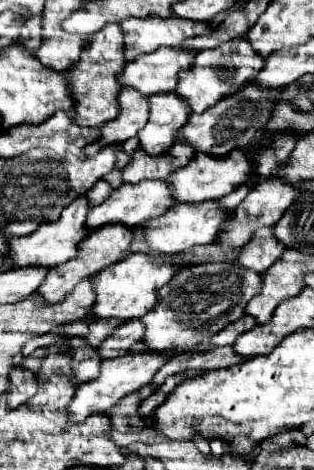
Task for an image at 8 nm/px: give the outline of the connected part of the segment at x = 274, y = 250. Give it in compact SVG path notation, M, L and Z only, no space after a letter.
M259 228L241 248L237 262L247 270L263 274L281 256L281 252L285 252L285 246L281 246L281 242L273 242L273 228Z

